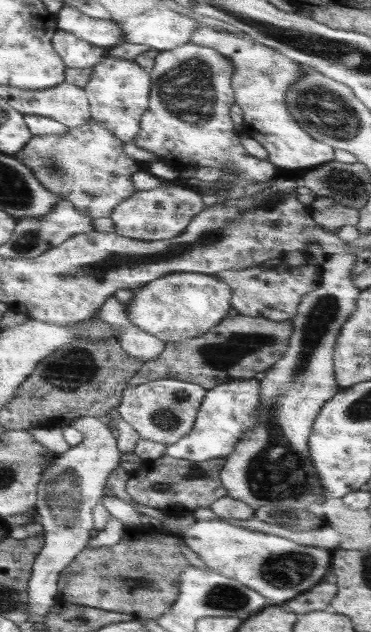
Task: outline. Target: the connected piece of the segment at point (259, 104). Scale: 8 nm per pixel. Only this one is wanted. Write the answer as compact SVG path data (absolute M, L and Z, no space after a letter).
M205 24L195 27L191 33L191 43L217 49L219 53L231 59L235 65L235 72L231 80L235 104L243 111L243 126L252 128L259 134L267 134L269 142L261 142L269 152L268 162L277 168L317 168L327 162L334 161L334 150L329 146L313 140L309 134L301 130L300 124L295 122L291 112L287 110L285 95L291 84L303 77L301 63L291 60L275 48L271 48L246 40L229 31L218 30Z

